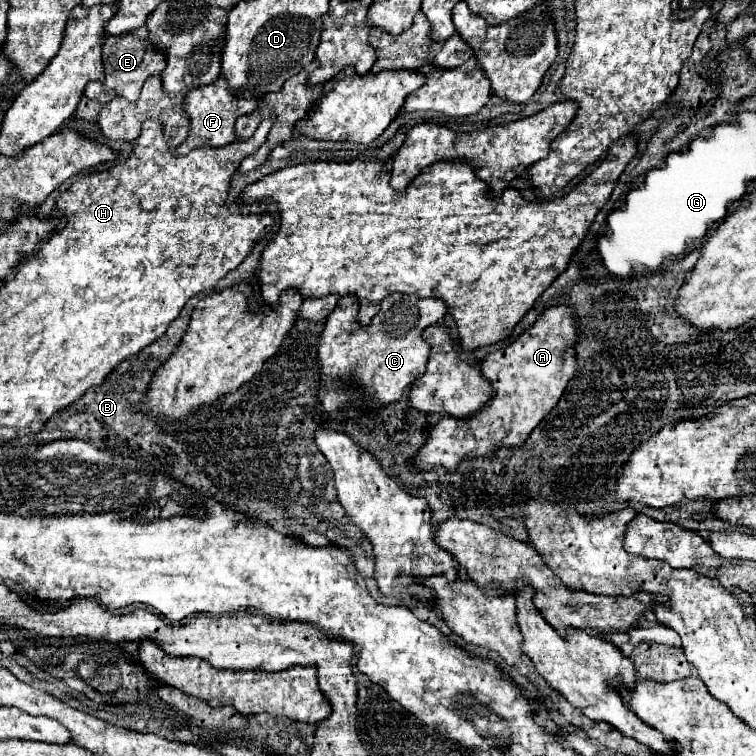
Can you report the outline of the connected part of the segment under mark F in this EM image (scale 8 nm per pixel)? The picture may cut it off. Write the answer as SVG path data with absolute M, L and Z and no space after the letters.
M220 78L216 82L212 82L212 86L204 86L204 90L192 90L192 94L186 94L186 100L184 100L184 112L190 118L188 138L174 150L174 154L186 156L194 148L204 148L204 146L218 148L218 146L230 144L234 140L236 118L242 114L250 114L256 106L258 106L258 102L234 96L232 90L228 90L228 86L224 86L224 82L220 82Z

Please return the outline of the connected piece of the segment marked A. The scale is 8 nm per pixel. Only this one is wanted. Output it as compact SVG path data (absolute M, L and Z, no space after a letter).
M566 306L548 308L528 330L512 344L488 354L479 368L491 383L494 396L482 410L464 418L442 416L430 430L424 446L412 456L414 470L432 470L444 466L456 470L466 458L488 456L504 446L522 446L540 420L556 406L564 386L576 370L574 358L576 320Z

